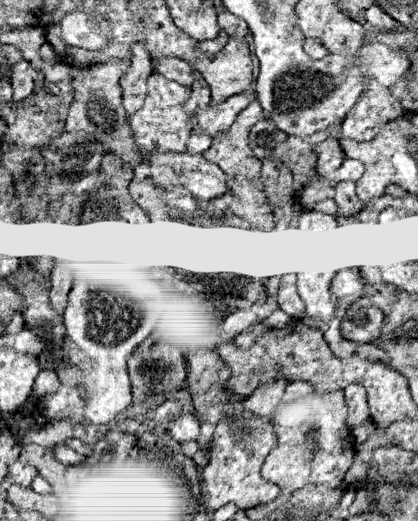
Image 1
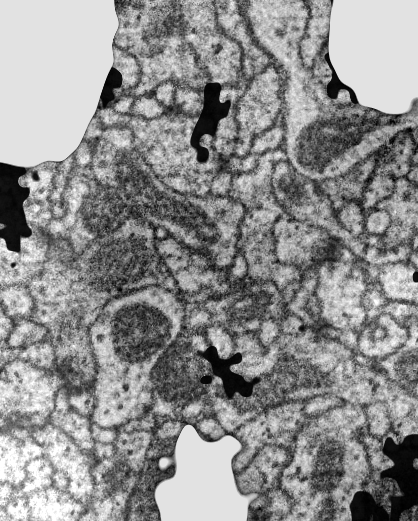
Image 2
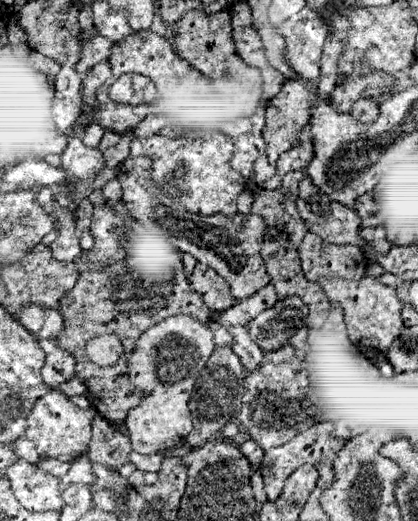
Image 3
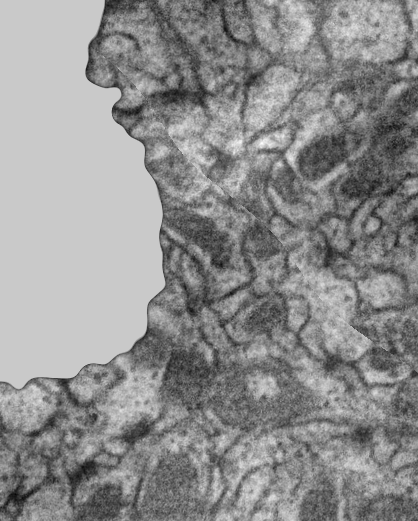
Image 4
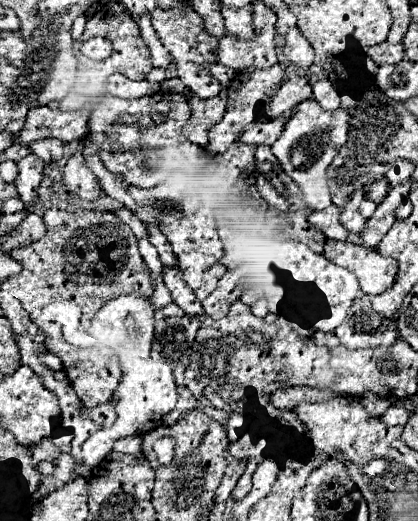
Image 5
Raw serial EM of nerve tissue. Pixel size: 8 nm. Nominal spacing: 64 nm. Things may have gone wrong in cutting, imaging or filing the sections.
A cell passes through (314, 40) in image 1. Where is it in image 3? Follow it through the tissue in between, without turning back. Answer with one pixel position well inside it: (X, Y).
(366, 111)

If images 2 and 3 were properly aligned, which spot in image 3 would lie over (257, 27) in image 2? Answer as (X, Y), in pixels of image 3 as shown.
(276, 48)

